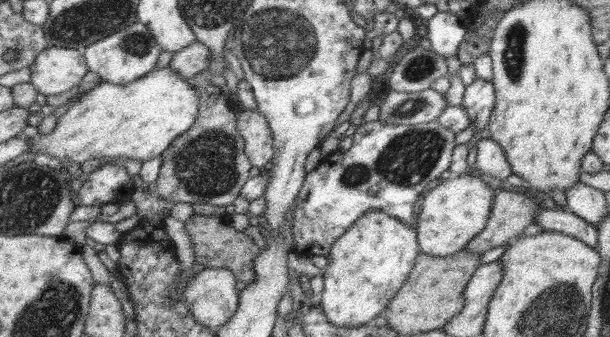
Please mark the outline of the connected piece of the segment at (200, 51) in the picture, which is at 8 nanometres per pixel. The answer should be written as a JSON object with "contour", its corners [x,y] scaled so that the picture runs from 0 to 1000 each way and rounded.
{"contour":[[[321,119],[318,128],[289,151],[275,199],[289,205],[302,234],[316,231],[325,214],[341,208],[346,148]]]}

